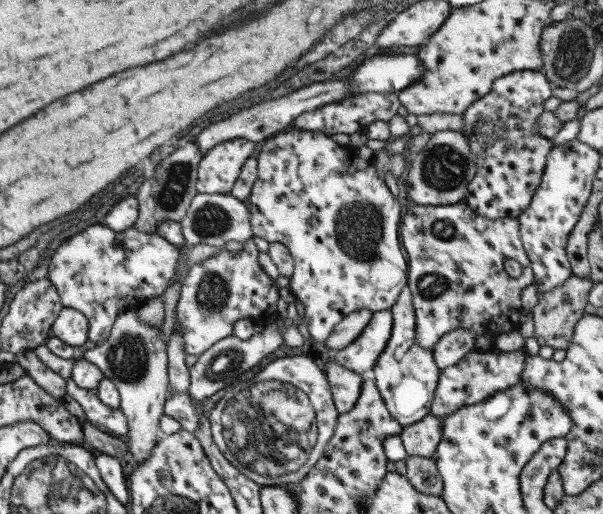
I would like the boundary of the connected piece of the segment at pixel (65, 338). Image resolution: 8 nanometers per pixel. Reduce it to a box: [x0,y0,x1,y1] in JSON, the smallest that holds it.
[50,307,88,347]

